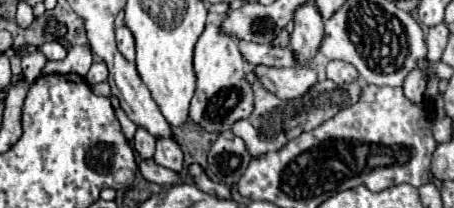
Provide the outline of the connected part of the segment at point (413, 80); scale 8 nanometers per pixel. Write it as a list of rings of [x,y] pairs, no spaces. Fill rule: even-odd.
[[[411,71],[411,73],[409,73],[409,79],[405,79],[403,91],[405,91],[405,97],[407,97],[411,103],[415,103],[415,105],[425,105],[427,83],[425,83],[425,79],[421,79],[421,73],[419,73],[419,71]]]

